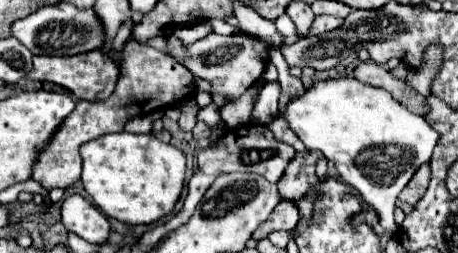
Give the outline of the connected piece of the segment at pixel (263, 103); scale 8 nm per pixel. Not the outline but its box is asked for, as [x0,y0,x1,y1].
[251,81,281,125]

